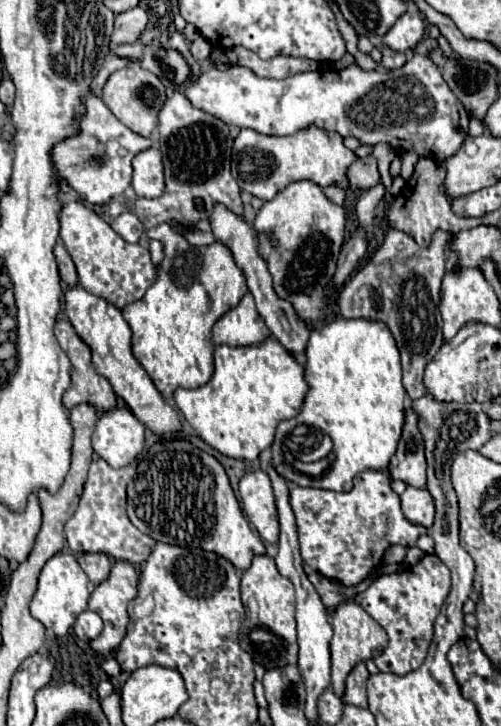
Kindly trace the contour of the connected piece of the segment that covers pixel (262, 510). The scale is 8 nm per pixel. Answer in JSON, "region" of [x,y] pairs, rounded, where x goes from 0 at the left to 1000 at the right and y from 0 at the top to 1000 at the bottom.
{"region":[[[495,649],[475,668],[483,701],[515,737],[535,748],[555,748],[559,720],[551,704],[551,685],[539,657],[527,649]]]}

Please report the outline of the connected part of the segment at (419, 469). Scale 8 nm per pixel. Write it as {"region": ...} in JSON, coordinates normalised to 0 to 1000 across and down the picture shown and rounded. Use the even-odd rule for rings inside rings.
{"region":[[[810,561],[806,591],[794,607],[794,643],[790,657],[822,671],[850,671],[850,632],[846,632],[846,605],[834,594],[834,572],[822,561]]]}

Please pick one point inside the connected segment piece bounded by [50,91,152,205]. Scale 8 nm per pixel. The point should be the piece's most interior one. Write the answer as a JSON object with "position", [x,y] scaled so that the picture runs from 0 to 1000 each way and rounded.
{"position":[188,226]}

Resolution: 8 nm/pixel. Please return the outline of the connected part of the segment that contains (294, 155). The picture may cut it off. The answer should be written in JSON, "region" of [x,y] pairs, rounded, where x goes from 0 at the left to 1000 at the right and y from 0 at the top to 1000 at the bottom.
{"region":[[[631,172],[599,178],[575,189],[539,189],[519,186],[503,178],[483,178],[463,202],[463,241],[479,260],[503,266],[523,277],[539,277],[575,252],[595,247],[627,249],[643,260],[667,252],[675,255],[691,247],[691,236],[707,219],[715,216],[707,208],[687,202],[683,186],[671,180],[647,180]]]}

